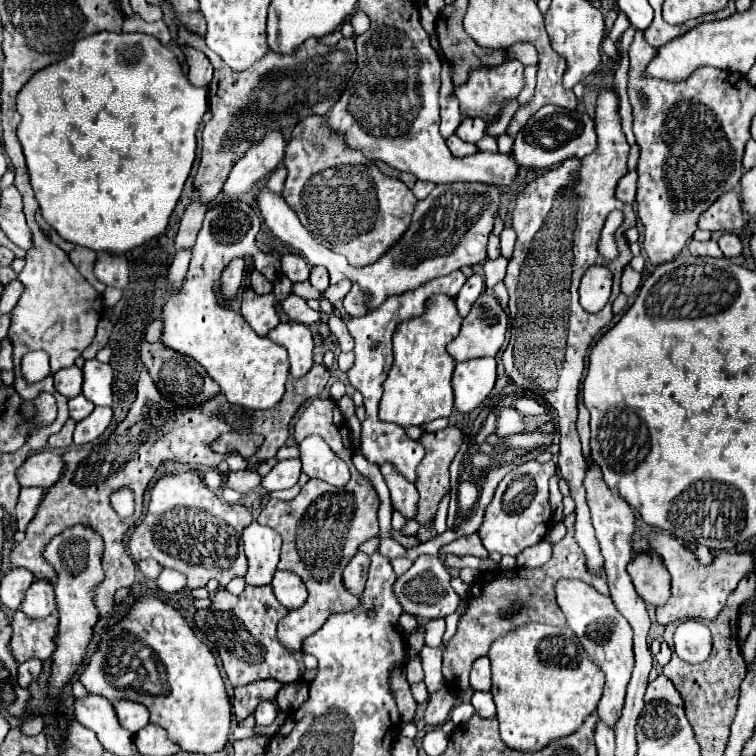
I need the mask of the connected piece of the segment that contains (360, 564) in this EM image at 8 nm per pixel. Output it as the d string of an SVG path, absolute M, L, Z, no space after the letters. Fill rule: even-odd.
M357 553L349 565L343 571L343 585L349 593L353 595L361 595L365 581L367 581L367 569L369 569L369 555L365 553Z

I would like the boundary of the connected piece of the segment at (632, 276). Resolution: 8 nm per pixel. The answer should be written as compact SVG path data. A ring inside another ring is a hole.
M627 265L623 269L623 277L621 277L621 293L631 297L639 289L639 285L641 285L641 275Z

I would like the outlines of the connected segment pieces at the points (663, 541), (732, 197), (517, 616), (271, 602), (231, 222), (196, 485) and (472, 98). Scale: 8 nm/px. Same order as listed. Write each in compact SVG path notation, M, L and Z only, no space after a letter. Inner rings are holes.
M651 531L647 535L649 551L659 555L665 569L671 575L671 599L657 609L657 621L661 625L669 625L675 621L687 621L687 619L713 619L723 609L727 595L737 587L737 583L753 573L753 557L749 553L719 553L711 565L701 565L699 559L689 553L675 537L663 533L663 531Z
M735 189L723 193L697 221L699 229L707 231L729 231L737 233L745 225L745 215L741 211L741 199Z
M575 515L565 517L563 521L567 525L567 535L559 543L553 545L553 555L545 565L541 565L533 571L531 569L487 571L487 573L481 573L481 577L475 581L475 585L471 589L471 599L467 603L467 611L465 611L465 615L461 615L457 633L447 643L445 655L443 655L443 677L445 677L447 685L451 685L453 689L461 687L461 691L457 691L459 695L463 695L471 687L469 685L469 673L471 673L473 661L477 657L487 655L489 645L497 637L503 637L505 633L509 633L509 631L513 631L513 629L517 629L519 625L525 625L525 623L547 623L547 625L557 625L557 627L565 625L565 615L561 613L559 605L553 601L553 585L559 579L563 579L563 577L581 579L587 585L601 591L603 595L609 595L607 577L589 573L585 553L581 551L581 547L573 539ZM499 573L509 573L509 577L503 577Z
M247 585L241 595L231 595L219 589L211 601L211 607L197 609L193 621L199 631L217 647L225 673L233 685L247 685L259 679L277 679L281 683L293 683L301 679L301 669L295 657L277 641L277 623L285 617L287 609L273 595L271 585L253 587Z
M223 201L209 207L193 245L193 257L183 289L163 307L161 343L199 361L219 383L227 401L245 409L275 407L285 393L285 381L289 375L285 347L267 337L259 337L247 321L237 311L223 305L215 293L215 283L225 265L235 257L245 257L255 251L259 225L259 215L245 201Z
M197 473L165 475L151 489L147 515L131 533L129 555L135 561L153 557L163 567L185 573L189 589L205 587L209 579L217 579L225 587L233 577L245 577L247 559L241 549L241 531L251 521L249 507L219 499Z
M505 61L503 65L495 67L495 69L479 69L479 71L473 71L469 81L461 87L455 87L455 95L461 103L461 113L465 117L481 117L485 119L487 123L491 123L503 101L505 99L515 99L523 87L523 65L519 61Z

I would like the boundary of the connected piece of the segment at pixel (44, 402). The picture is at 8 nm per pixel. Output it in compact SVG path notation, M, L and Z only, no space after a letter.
M41 393L41 397L37 397L37 401L35 401L35 407L37 407L37 421L39 423L51 423L53 417L57 415L55 397L49 393Z

